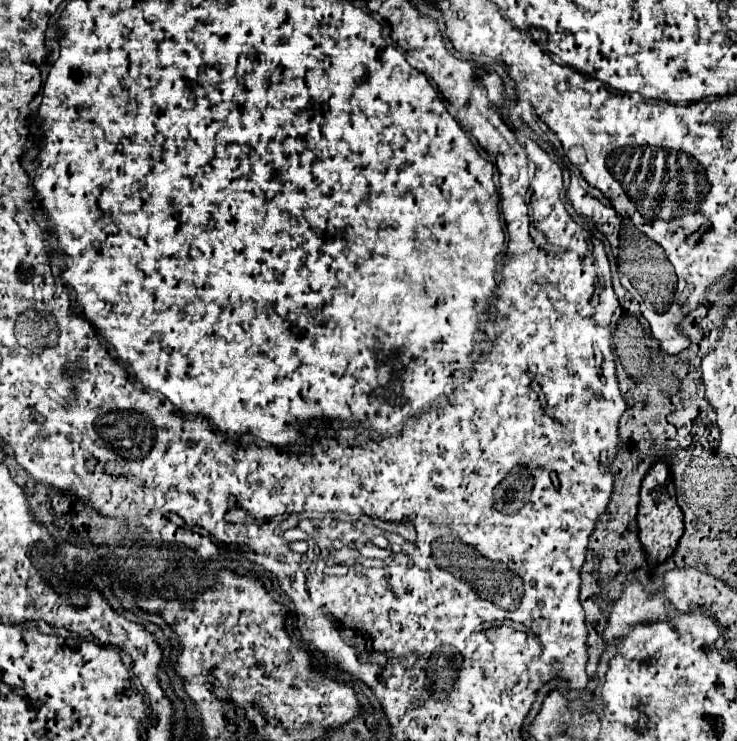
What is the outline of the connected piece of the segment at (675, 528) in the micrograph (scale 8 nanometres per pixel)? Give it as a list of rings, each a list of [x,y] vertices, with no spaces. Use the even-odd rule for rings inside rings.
[[[659,458],[647,472],[641,484],[641,502],[639,502],[639,540],[649,556],[649,564],[659,564],[669,558],[683,534],[683,512],[677,506],[675,484],[669,472],[665,458]]]

